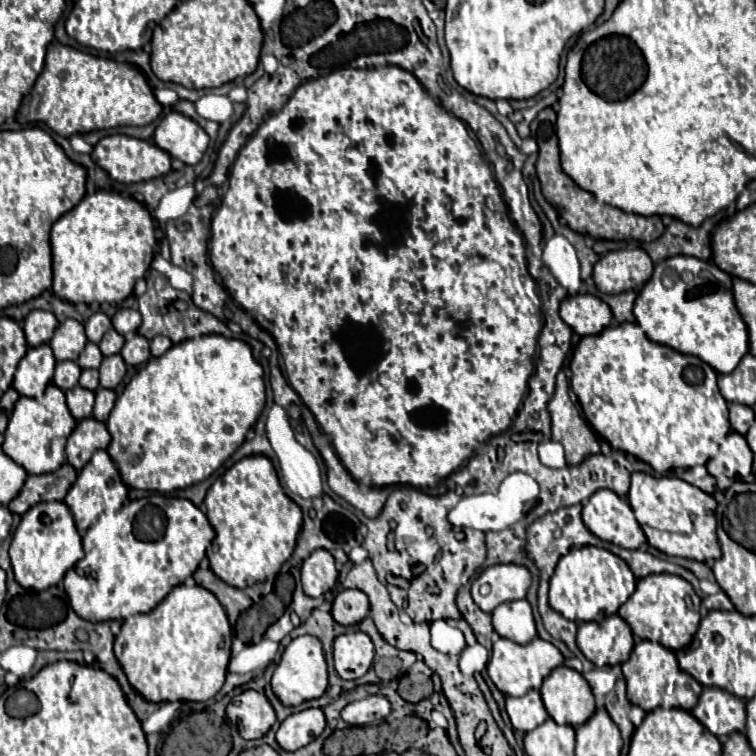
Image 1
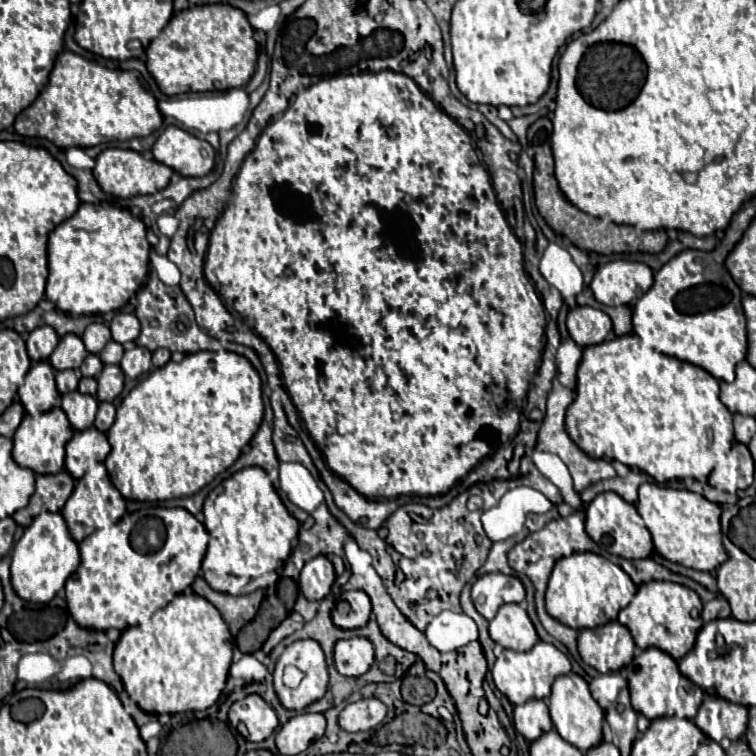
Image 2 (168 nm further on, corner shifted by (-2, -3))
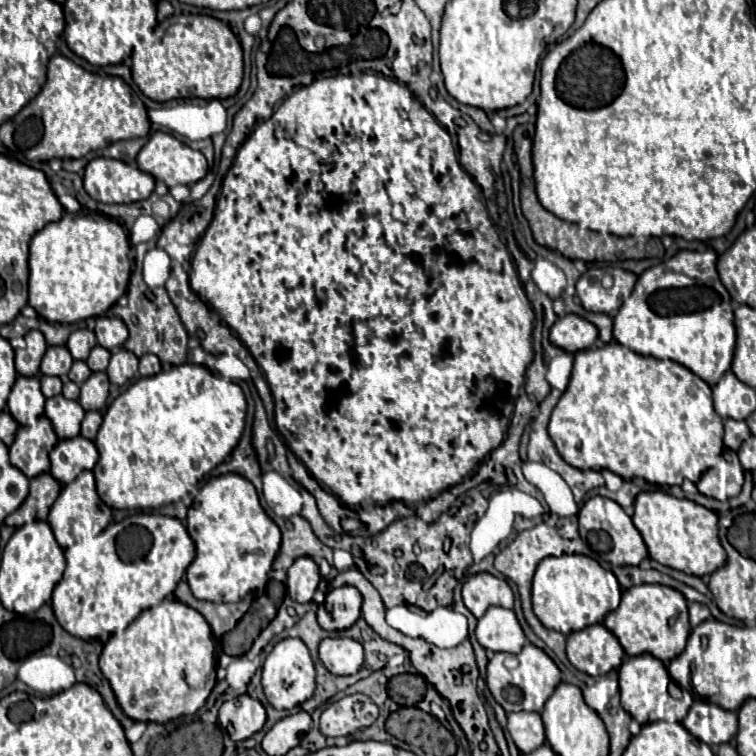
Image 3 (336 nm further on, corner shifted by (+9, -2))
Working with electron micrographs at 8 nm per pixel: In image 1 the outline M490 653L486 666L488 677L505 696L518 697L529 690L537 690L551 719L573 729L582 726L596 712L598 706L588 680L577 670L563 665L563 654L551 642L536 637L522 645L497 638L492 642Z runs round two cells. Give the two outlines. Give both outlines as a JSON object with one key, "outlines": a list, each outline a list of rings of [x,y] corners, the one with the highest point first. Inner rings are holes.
{"outlines":[[[[540,637],[533,638],[528,644],[517,644],[507,638],[497,638],[487,662],[487,674],[500,692],[509,697],[523,696],[529,690],[540,690],[543,681],[553,669],[563,665],[563,654],[551,642]]],[[[565,665],[553,669],[538,691],[551,719],[573,729],[587,722],[598,707],[588,680]]]]}

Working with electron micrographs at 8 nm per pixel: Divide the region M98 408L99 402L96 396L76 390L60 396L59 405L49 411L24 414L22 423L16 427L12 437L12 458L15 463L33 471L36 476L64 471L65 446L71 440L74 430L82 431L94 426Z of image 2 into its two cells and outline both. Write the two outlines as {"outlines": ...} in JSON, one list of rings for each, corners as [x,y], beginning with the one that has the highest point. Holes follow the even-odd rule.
{"outlines":[[[[71,391],[60,396],[59,406],[65,411],[73,430],[82,431],[94,426],[95,416],[99,408],[96,396]]],[[[59,405],[38,414],[26,413],[12,437],[12,458],[17,465],[33,471],[36,476],[57,474],[64,471],[65,446],[71,440],[73,432],[65,411]]]]}

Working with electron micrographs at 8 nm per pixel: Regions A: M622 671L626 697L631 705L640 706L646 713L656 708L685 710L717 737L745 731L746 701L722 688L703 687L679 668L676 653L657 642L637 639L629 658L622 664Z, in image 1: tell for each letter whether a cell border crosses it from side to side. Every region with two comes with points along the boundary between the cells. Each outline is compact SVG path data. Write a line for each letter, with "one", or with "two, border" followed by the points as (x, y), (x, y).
A: two, border (703, 687), (697, 696), (696, 703), (691, 708), (692, 712)

